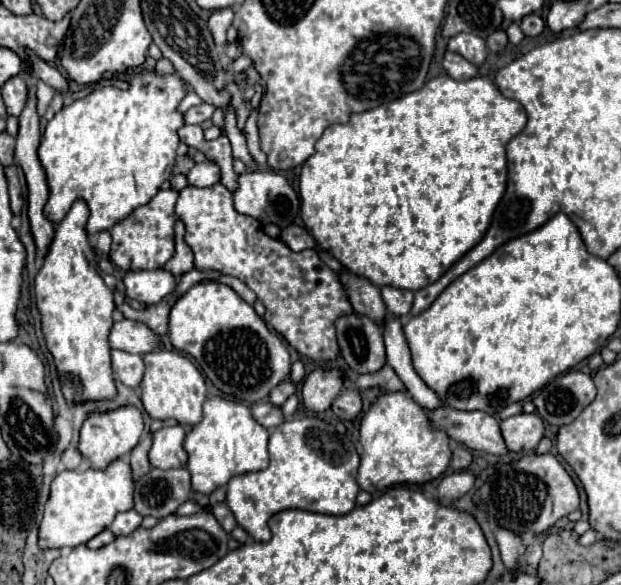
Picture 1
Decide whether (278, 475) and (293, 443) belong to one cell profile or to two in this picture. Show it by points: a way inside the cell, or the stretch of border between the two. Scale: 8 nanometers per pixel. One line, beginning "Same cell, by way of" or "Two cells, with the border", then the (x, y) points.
Same cell, by way of (286, 467)

